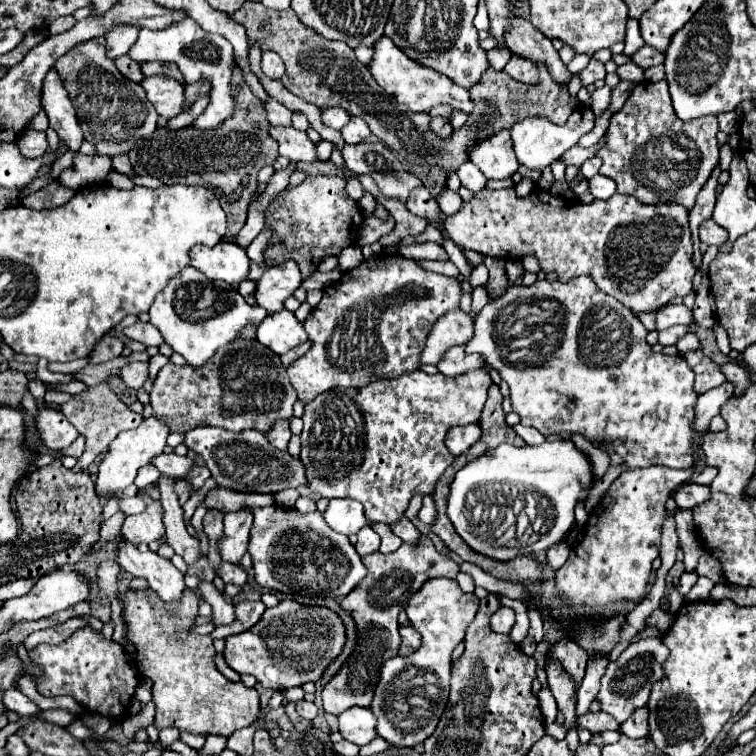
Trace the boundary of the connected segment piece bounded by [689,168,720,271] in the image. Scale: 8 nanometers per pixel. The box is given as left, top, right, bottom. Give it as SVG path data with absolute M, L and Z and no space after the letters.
M720 168L714 170L712 178L704 184L704 190L700 190L696 206L694 206L694 210L689 215L690 232L693 239L693 265L696 271L702 262L698 226L706 218L712 218L712 210L714 210L714 204L716 204L716 180L718 180L718 176L720 176Z

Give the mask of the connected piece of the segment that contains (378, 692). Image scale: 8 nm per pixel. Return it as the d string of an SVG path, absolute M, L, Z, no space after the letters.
M432 578L428 582L424 582L424 586L408 600L406 606L406 614L410 624L422 636L422 644L420 648L406 656L406 658L392 658L388 662L384 662L384 666L380 668L380 680L376 684L374 690L374 700L370 710L374 712L378 724L376 724L376 732L378 736L382 736L384 740L388 740L390 744L398 746L398 748L412 748L414 744L422 744L436 728L444 708L446 708L446 700L448 700L448 692L450 692L450 666L452 666L452 650L456 648L456 644L460 640L464 640L464 632L468 628L468 624L474 620L478 610L478 598L474 594L466 594L458 588L456 580L448 580L448 578Z

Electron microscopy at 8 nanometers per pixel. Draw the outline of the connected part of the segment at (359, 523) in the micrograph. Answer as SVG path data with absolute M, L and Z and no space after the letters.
M346 498L330 500L330 506L324 512L324 518L332 530L346 536L358 534L358 530L362 530L368 524L364 516L364 506L356 500L346 500Z

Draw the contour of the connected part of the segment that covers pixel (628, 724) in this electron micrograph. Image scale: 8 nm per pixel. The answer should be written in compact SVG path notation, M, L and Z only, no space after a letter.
M642 706L636 710L630 720L620 724L620 732L628 738L644 738L648 734L648 708Z

